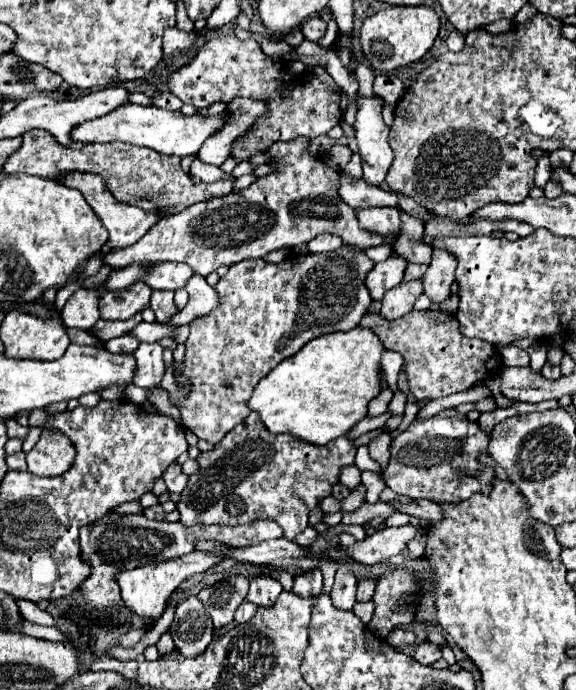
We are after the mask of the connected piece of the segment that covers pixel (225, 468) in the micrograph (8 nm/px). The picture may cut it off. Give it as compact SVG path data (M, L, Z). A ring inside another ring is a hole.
M252 412L244 424L232 428L224 440L210 452L196 458L200 470L190 476L178 504L180 522L186 526L202 524L252 524L256 520L274 520L284 530L284 538L294 540L308 528L308 514L338 484L342 468L352 466L356 444L340 436L326 446L312 446L292 434L272 434L264 428L260 416Z

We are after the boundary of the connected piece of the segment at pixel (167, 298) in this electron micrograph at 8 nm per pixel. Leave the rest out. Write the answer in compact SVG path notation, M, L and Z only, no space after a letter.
M154 290L150 298L150 308L156 314L158 322L168 322L174 314L178 314L178 308L174 304L174 292L172 290Z

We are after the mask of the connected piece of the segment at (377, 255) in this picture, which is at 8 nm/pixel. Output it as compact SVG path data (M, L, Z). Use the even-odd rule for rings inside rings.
M390 244L372 246L372 248L368 248L368 250L366 250L366 254L368 254L368 258L370 258L372 262L382 262L382 260L390 258L390 252L392 252L392 246L390 246Z

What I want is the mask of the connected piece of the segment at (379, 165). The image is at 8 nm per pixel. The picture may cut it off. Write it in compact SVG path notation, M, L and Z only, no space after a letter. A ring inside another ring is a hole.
M374 96L374 100L356 98L356 104L358 114L354 130L362 156L364 180L372 186L380 186L386 180L388 168L394 160L392 148L388 144L390 128L382 120L382 102L378 96Z

